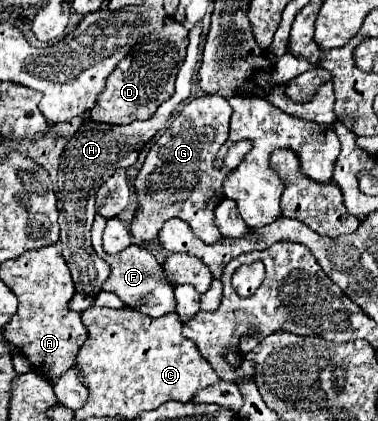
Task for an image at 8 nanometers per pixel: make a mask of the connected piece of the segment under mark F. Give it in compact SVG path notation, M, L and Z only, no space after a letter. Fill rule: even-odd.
M102 215L95 217L92 230L91 230L91 242L92 247L95 249L95 253L109 263L111 267L111 275L107 277L107 281L103 283L103 289L105 291L111 291L115 293L127 307L133 307L133 309L139 309L151 317L161 317L167 313L172 313L176 308L176 301L174 295L173 286L163 281L163 273L159 273L159 263L157 259L141 245L129 245L125 247L121 253L117 255L107 255L103 251L102 235L104 228L106 227L107 219Z

